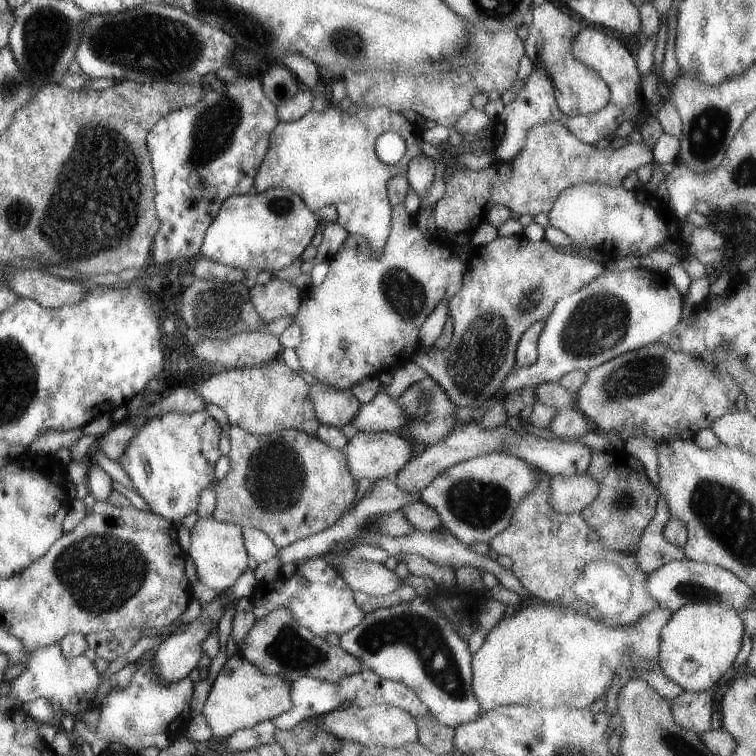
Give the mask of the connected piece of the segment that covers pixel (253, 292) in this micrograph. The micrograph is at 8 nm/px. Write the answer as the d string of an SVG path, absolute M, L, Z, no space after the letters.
M272 277L266 284L249 290L249 299L261 318L261 325L280 317L294 317L305 291L294 283Z

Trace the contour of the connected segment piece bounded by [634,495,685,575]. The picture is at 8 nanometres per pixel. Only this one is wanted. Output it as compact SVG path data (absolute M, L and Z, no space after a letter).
M660 495L656 512L644 529L634 554L637 567L647 575L670 561L685 557L683 548L670 544L664 538L663 528L670 517L666 501Z

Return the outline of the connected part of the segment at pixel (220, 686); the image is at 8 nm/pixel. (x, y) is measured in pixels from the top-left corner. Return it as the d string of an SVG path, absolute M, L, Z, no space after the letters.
M237 653L222 666L203 704L202 713L213 735L222 740L236 731L271 721L285 713L292 706L291 684L285 678L264 674Z

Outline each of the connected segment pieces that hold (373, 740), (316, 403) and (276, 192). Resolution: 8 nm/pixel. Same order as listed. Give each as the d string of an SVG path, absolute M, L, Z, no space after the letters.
M384 703L366 705L346 705L327 712L317 718L317 726L332 733L341 741L352 741L367 747L396 749L408 743L415 743L419 737L419 722L404 709Z
M327 383L309 387L309 399L312 401L316 418L321 425L335 426L340 430L359 413L361 403L350 392L330 388Z
M274 187L259 194L248 192L245 195L232 195L223 202L219 214L208 227L199 253L204 259L239 268L244 272L249 268L258 268L272 273L274 270L288 268L301 256L316 234L319 222L318 215L304 204L300 196L282 187Z

